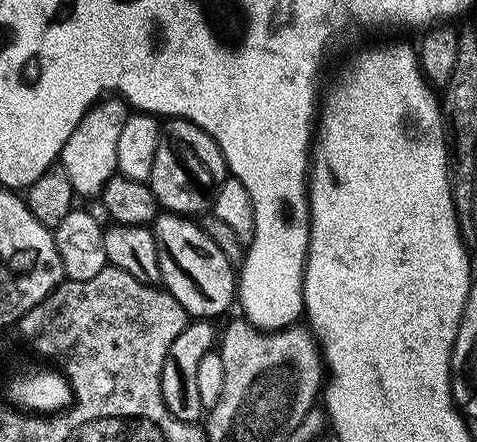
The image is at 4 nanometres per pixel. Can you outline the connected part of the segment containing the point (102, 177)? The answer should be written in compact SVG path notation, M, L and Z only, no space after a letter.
M101 101L88 111L74 136L70 136L66 148L60 153L60 162L66 176L70 176L70 184L74 184L74 192L81 199L99 199L108 181L117 177L118 140L122 137L122 128L128 123L129 117L129 107L123 101Z

